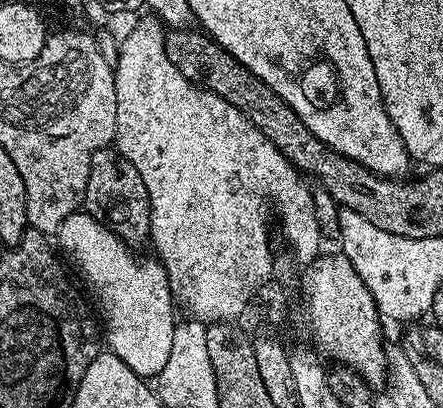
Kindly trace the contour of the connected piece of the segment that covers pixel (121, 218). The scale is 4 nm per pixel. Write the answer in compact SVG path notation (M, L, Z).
M117 149L98 150L96 156L92 156L88 184L82 200L85 213L91 214L96 221L103 222L117 238L124 240L127 246L139 248L138 246L144 245L145 242L147 245L151 241L152 204L148 196L148 188L144 188L144 180L140 176L140 172L136 172L136 168L132 168L132 164L123 154L118 153Z

